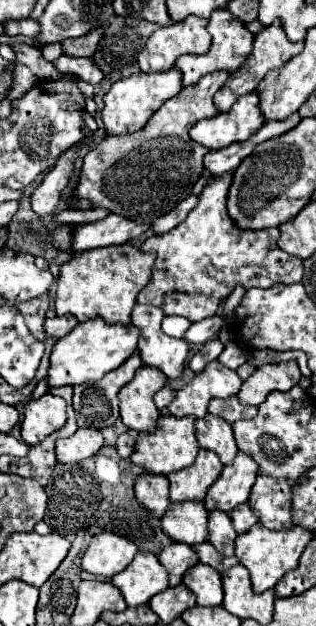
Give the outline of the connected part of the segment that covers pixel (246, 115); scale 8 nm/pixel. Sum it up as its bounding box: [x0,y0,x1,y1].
[190,91,264,151]

